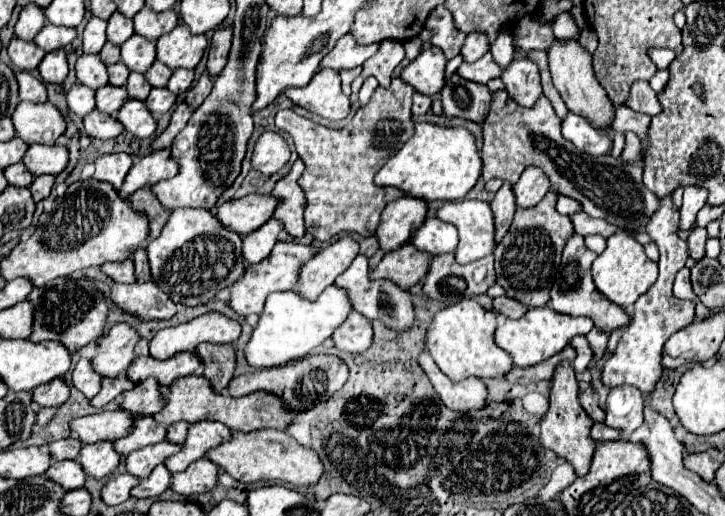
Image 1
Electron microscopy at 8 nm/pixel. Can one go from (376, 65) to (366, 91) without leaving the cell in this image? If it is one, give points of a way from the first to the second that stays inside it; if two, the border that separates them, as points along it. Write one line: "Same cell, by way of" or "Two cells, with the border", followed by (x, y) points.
Two cells, with the border (358, 94), (364, 81), (370, 76), (374, 76), (375, 78), (377, 78), (377, 80), (379, 81), (379, 87)

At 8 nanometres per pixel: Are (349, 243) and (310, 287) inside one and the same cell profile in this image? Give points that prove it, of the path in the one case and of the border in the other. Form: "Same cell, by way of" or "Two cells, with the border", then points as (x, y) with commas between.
Same cell, by way of (329, 266)

